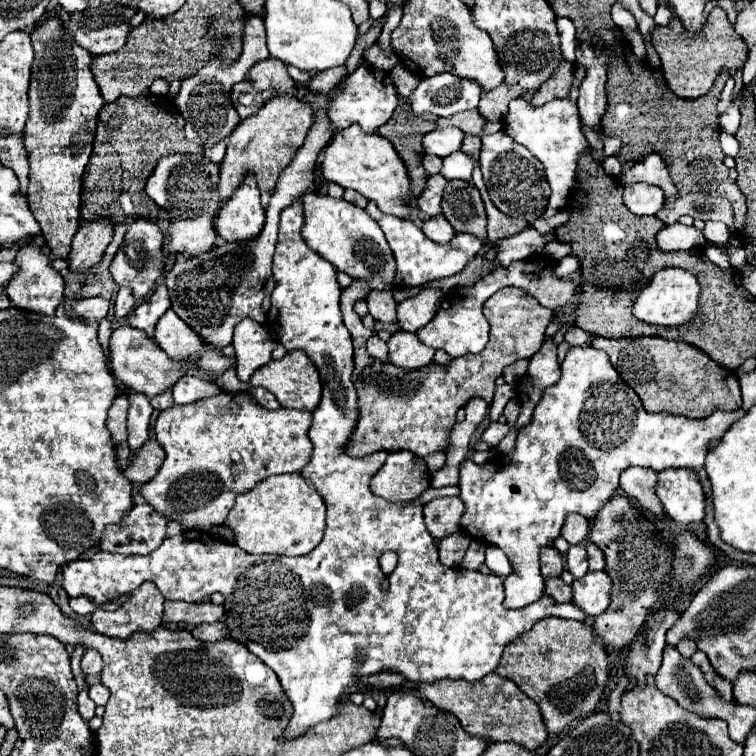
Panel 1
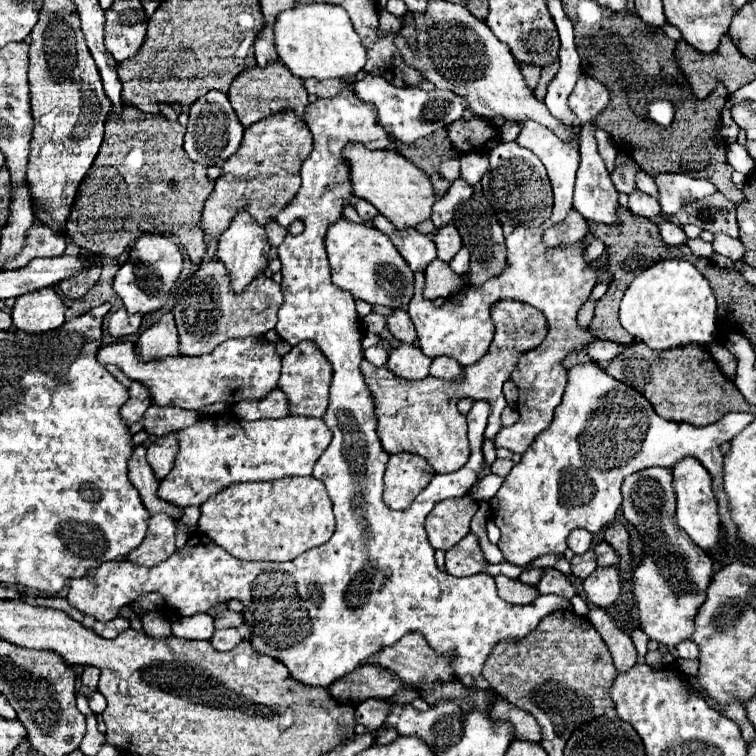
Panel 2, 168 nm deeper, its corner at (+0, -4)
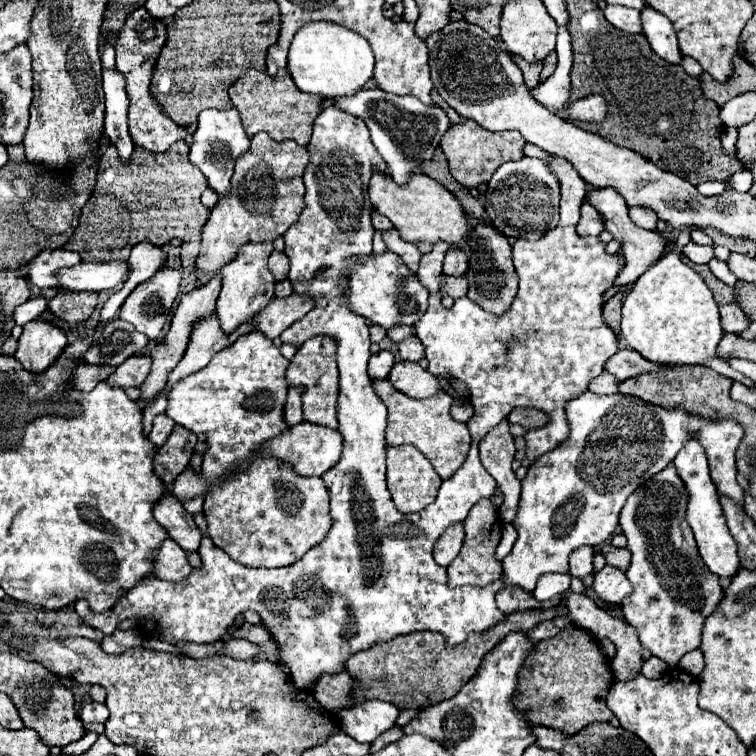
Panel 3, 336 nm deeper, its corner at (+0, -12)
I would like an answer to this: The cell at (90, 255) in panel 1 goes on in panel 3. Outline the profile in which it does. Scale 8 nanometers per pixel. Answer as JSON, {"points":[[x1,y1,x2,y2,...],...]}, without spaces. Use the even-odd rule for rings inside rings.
{"points":[[68,292,68,294,56,294,48,308,62,320,68,322,82,322,88,320,88,316,94,312,96,306,96,292]]}

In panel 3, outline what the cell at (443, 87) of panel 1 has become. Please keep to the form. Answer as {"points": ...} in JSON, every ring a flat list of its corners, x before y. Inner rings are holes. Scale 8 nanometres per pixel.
{"points":[[376,88,360,90,352,96,340,96,332,100,336,108,360,116,366,122,374,146,388,164,388,174,398,184,404,184,410,174,420,172,420,162,432,158,442,134,450,128,450,118,444,108,438,104,422,104,414,96,396,96]]}

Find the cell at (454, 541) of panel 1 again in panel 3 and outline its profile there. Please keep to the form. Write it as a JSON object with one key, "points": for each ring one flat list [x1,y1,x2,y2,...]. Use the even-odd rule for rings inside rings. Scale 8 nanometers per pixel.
{"points":[[482,498,480,502,476,502,472,506,472,510,468,512,468,516,464,520,464,530,466,530,466,538,464,538,462,550,446,568,448,570,448,586,450,588,464,586,464,584,486,586,486,584,498,580,500,572,502,572,502,564,494,558,494,550,502,536,502,524,498,520,496,508,490,502,490,498]]}

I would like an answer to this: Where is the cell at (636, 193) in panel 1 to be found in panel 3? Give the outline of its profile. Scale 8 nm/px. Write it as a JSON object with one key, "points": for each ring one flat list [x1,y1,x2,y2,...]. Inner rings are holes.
{"points":[[634,206,634,208,630,208,630,218,632,218,632,222,638,224,640,228,656,230,656,220,658,220,658,216,656,216,650,208]]}

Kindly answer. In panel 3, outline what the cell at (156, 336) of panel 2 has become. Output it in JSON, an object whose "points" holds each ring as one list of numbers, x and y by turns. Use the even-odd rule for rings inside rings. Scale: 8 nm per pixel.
{"points":[[140,354,140,356,130,356,124,360,124,364,120,364,116,368,116,372,108,378,108,384,112,386,140,386,152,366,152,358,148,354]]}

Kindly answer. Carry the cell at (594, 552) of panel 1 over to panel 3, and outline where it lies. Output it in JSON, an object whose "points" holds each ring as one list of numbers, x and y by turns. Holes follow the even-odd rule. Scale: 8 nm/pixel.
{"points":[[606,542,602,546,602,554,604,554,608,566,614,566,618,570,628,570,628,564,630,564,630,552,628,552,628,548,614,548,612,544]]}

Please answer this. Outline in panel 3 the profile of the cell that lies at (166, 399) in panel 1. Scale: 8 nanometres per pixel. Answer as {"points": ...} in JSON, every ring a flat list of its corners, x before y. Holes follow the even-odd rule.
{"points":[[158,414,158,416,154,418,154,426,152,426,150,434,148,434,148,440,150,440,152,444,160,446,160,444,164,444,164,440,166,440,168,434,172,432,172,428,174,428,174,422,172,422,168,416]]}

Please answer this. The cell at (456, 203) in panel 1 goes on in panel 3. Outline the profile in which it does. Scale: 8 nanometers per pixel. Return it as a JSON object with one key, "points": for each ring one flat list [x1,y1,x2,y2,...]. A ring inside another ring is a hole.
{"points":[[476,222,470,230,468,236,468,272,466,278,470,282,470,290,468,290,468,298,472,302,476,302,480,308,500,316,502,312,508,310,508,304,514,300,516,296,516,288,518,288,518,276,512,264,512,252,510,252,510,244,508,238,498,234,492,226,484,224,484,222]]}

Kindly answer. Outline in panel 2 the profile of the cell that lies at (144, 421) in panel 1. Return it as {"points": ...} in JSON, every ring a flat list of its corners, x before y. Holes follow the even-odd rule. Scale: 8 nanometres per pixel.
{"points":[[136,446,136,452,130,458,130,482,138,488,142,502,150,514,164,512,174,520,176,526,180,524,180,518,184,516,184,512,182,512,182,508,176,508,174,504,168,504,166,500,162,500,158,496,160,480,154,476,150,464,146,462,146,448,144,446]]}

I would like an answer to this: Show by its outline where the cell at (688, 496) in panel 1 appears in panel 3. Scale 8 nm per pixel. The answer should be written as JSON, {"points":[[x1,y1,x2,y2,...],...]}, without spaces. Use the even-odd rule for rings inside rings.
{"points":[[690,440,676,456,674,466,678,470,678,476,682,478,686,490,688,490,688,510,686,510,686,520,692,528,692,534,696,538,698,544,698,552,702,556,702,560,706,562,706,566,720,578,732,578,738,568,740,568,740,560,736,554,736,542,732,540,728,526,726,526,726,518,722,514,722,506,718,500,718,492,716,486,712,486,712,478,710,478,710,470,708,470,708,462,706,462,706,454,700,448,700,444,696,444,696,440]]}

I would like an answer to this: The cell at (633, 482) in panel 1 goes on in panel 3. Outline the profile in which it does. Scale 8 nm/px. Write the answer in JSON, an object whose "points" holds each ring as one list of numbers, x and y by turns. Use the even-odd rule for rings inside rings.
{"points":[[668,464,662,472,652,476,652,480,636,488,620,512,620,528,628,538,626,548,632,552,626,578,634,588,632,594,622,600,624,620,636,628,642,646,672,668,678,666,686,652,700,646,704,620,722,600,720,578,708,572,708,566,696,552,692,530,684,518,686,504,688,492,684,492,674,464]]}

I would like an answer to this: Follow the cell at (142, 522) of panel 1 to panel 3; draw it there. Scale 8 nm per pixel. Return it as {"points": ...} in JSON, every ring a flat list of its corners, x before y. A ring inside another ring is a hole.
{"points":[[170,538,162,542,152,564,154,564,154,576,162,580,170,580,170,582,184,580,188,572,192,570,192,566,186,560,186,552]]}

